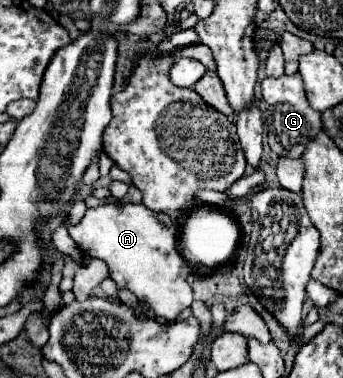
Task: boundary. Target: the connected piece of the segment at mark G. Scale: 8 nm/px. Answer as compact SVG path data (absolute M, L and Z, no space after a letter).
M300 74L282 76L282 78L264 78L262 100L266 104L264 120L268 126L268 144L272 152L276 152L278 156L300 158L308 142L312 142L312 138L316 138L316 134L322 130L322 114L308 106L308 98Z

